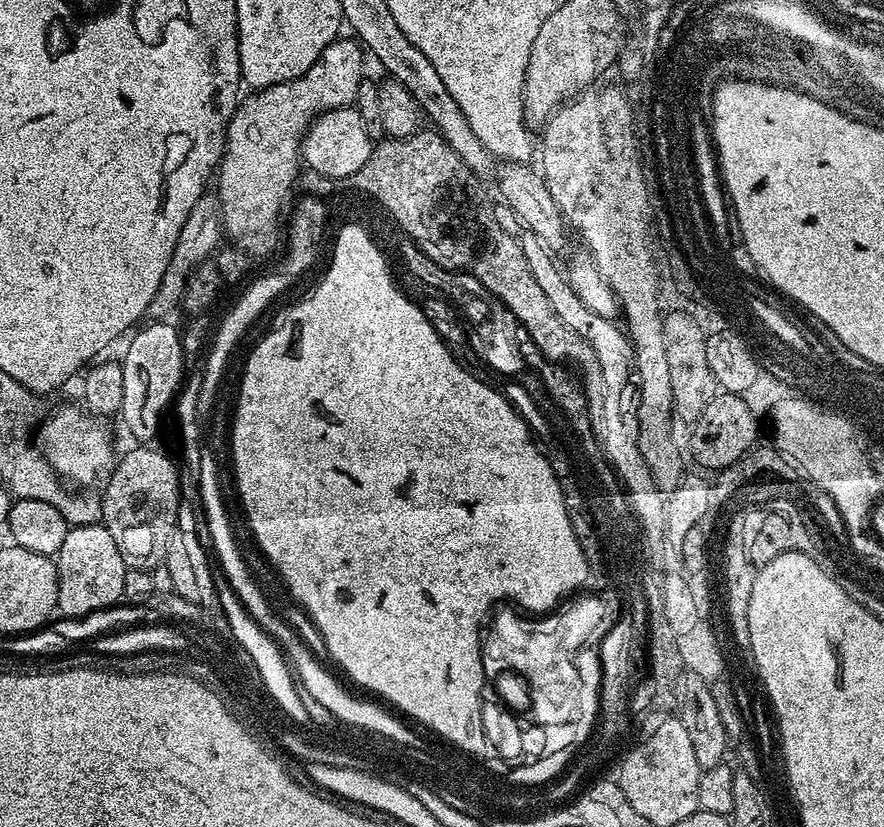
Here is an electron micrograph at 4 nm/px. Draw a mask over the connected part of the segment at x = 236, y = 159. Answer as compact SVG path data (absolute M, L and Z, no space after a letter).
M337 38L332 41L330 46L326 46L326 50L322 50L318 62L314 62L314 66L310 66L310 70L306 70L304 76L294 78L290 82L282 82L269 88L253 91L248 94L252 96L246 97L247 95L245 95L237 103L236 112L228 124L228 138L224 141L224 157L221 158L218 165L218 180L220 176L218 203L226 209L228 228L234 234L252 232L260 226L266 226L272 220L272 216L276 214L280 200L293 195L302 171L304 136L313 120L323 112L330 111L331 108L346 108L355 105L360 81L366 76L366 72L364 72L366 52L355 39L344 39Z

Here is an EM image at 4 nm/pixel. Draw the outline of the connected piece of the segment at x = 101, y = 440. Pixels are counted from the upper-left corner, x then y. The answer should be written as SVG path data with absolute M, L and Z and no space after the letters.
M60 408L49 420L47 417L38 428L41 440L39 443L57 476L65 481L73 480L76 484L98 483L97 485L99 485L101 482L107 481L112 469L116 467L118 451L116 452L115 446L112 445L112 436L108 433L107 426L104 425L107 423L87 411L80 408L79 410Z

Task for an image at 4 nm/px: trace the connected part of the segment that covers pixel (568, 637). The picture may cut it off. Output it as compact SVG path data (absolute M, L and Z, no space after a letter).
M566 610L559 615L539 618L499 612L491 617L486 632L489 658L497 669L508 669L531 678L533 702L537 706L536 724L556 726L583 721L587 712L595 713L600 696L600 643L603 639L590 632L590 616L594 616L594 612Z

